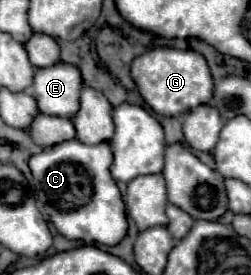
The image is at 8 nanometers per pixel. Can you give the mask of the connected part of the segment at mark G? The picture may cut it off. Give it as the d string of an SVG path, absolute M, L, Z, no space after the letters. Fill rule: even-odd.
M154 48L134 58L132 80L144 102L162 116L180 116L194 106L208 104L212 98L212 76L202 54L178 48Z

